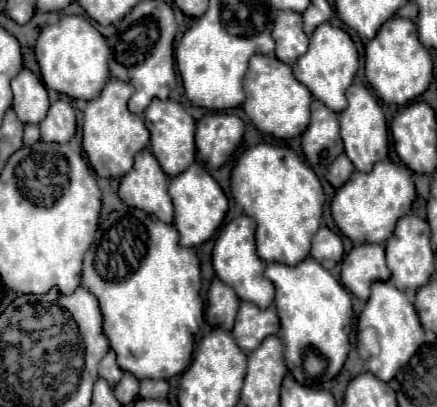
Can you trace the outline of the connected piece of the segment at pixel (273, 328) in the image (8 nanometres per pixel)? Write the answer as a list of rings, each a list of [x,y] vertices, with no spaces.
[[[241,302],[237,320],[235,320],[235,326],[231,332],[233,332],[239,348],[249,352],[249,350],[257,348],[257,344],[261,344],[261,340],[265,336],[279,332],[277,310],[273,306],[261,310],[255,304]]]

